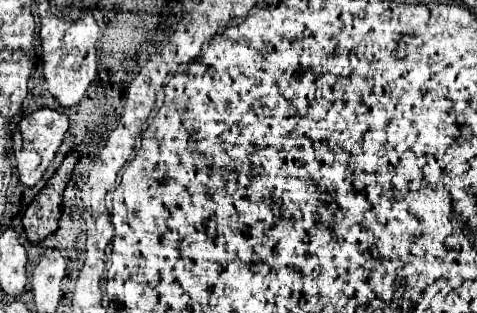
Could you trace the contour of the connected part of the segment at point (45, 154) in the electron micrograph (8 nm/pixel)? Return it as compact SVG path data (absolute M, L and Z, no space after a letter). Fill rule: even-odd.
M40 108L40 110L32 112L30 116L22 118L18 130L24 136L24 144L22 144L22 150L16 152L16 170L18 170L18 178L20 178L22 186L34 188L40 182L44 170L50 166L50 162L60 146L60 140L64 140L68 124L70 122L68 122L66 114L60 114L60 112L50 110L50 108Z

